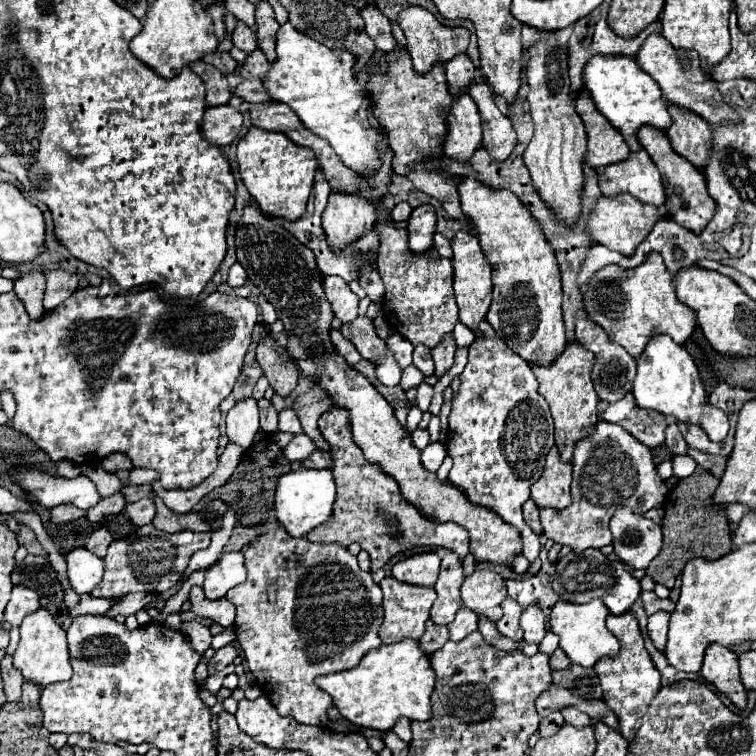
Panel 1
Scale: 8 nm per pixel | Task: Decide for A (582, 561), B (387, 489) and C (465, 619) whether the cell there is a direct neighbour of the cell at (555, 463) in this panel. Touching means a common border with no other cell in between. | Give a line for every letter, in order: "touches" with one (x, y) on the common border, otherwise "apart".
A: apart
B: apart
C: apart

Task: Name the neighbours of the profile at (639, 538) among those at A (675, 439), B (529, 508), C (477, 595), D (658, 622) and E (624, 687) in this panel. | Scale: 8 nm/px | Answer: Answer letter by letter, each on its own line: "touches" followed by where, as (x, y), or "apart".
A: apart
B: apart
C: apart
D: apart
E: apart

